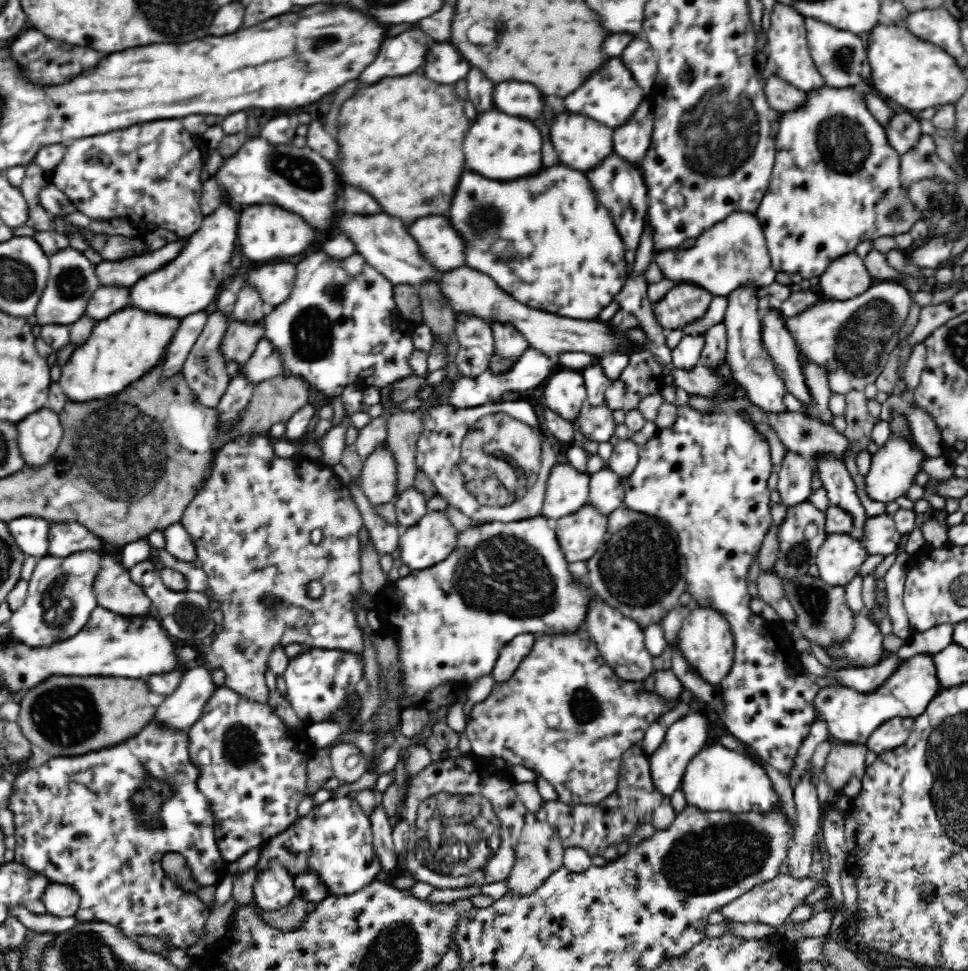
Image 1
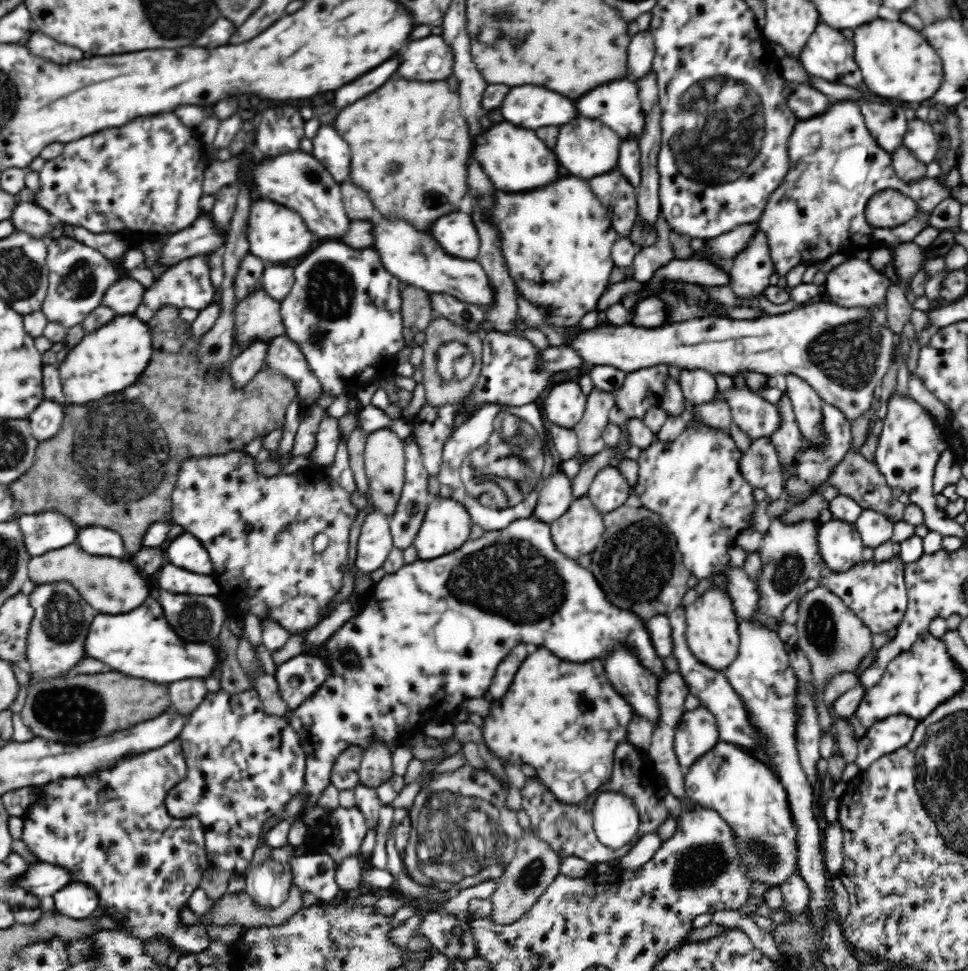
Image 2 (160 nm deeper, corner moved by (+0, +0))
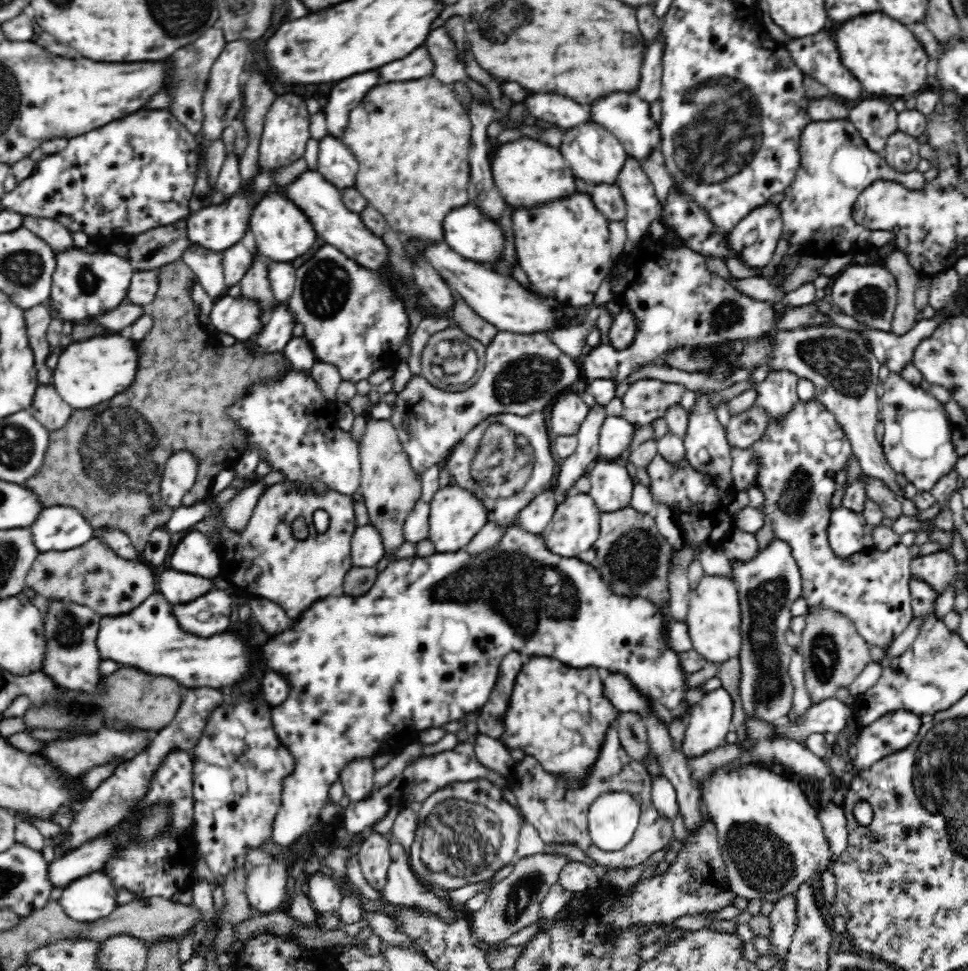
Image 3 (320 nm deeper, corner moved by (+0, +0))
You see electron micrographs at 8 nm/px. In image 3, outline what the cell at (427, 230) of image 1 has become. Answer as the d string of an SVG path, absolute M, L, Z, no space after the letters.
M466 204L466 206L450 212L444 220L444 234L446 234L445 243L454 252L468 260L489 265L503 258L504 243L506 242L504 230L499 222L496 224L494 220L488 220L474 204Z

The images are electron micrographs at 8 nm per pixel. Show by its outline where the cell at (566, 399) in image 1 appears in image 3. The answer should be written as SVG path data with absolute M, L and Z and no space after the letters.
M567 393L552 404L550 412L550 434L553 436L574 436L589 414L589 407L583 398Z

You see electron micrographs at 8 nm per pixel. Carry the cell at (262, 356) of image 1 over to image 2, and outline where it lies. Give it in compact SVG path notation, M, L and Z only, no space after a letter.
M286 335L275 337L271 342L265 364L293 380L298 400L305 408L311 407L316 403L323 388L322 383L310 370L300 347Z

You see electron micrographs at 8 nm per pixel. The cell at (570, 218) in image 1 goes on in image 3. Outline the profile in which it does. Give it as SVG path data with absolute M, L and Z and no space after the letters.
M574 194L564 200L554 200L536 208L518 208L512 215L514 222L516 261L528 275L532 288L548 299L556 299L567 307L590 306L602 282L609 274L611 245L609 244L608 222L596 210L588 194Z

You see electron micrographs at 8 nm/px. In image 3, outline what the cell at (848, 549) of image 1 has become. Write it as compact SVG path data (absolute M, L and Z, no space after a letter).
M845 506L832 508L827 533L832 551L842 558L866 550L864 518Z

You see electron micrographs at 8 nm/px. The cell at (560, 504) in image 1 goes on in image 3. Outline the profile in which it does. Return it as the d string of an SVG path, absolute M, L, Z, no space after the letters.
M553 487L541 492L526 506L520 510L520 516L516 518L518 524L522 524L528 532L541 534L546 528L556 510Z

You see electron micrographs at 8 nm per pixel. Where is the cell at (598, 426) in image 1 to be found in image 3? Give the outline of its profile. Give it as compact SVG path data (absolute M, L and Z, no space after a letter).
M608 415L600 426L598 454L601 460L619 461L629 450L637 426L620 417Z

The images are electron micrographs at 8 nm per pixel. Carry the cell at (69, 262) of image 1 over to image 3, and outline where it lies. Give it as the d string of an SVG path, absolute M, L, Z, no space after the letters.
M76 246L57 253L56 272L52 276L50 305L58 311L58 318L74 321L108 314L128 300L128 290L136 270L129 259L112 253L86 253Z

